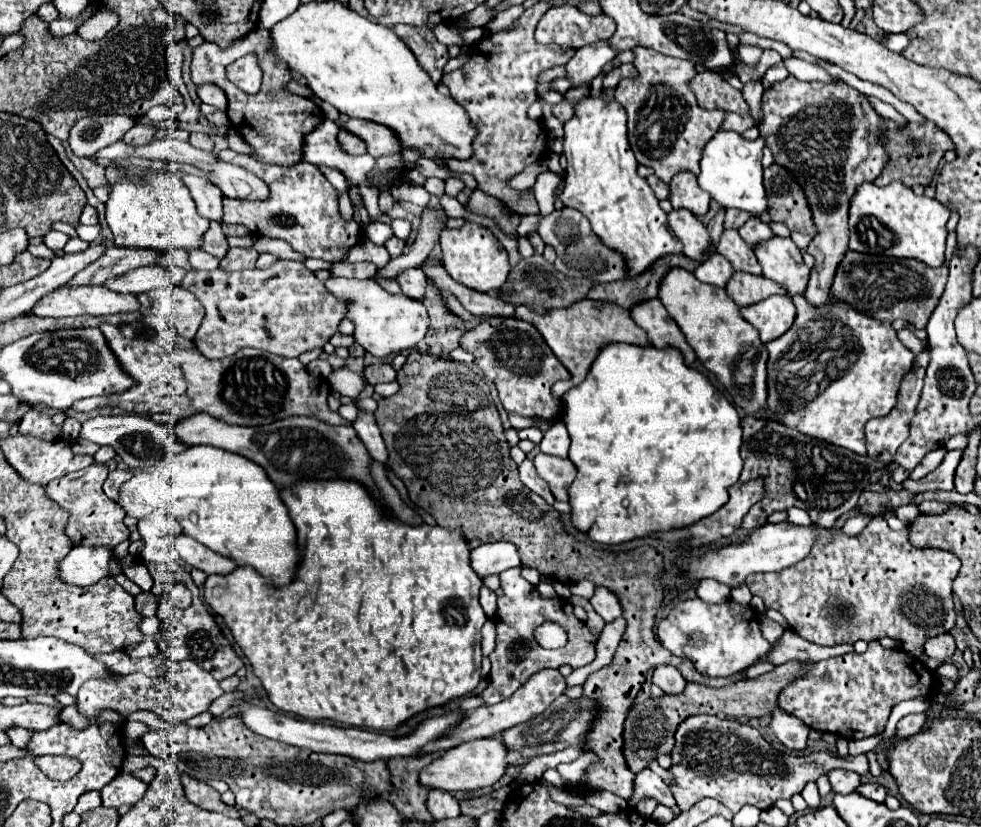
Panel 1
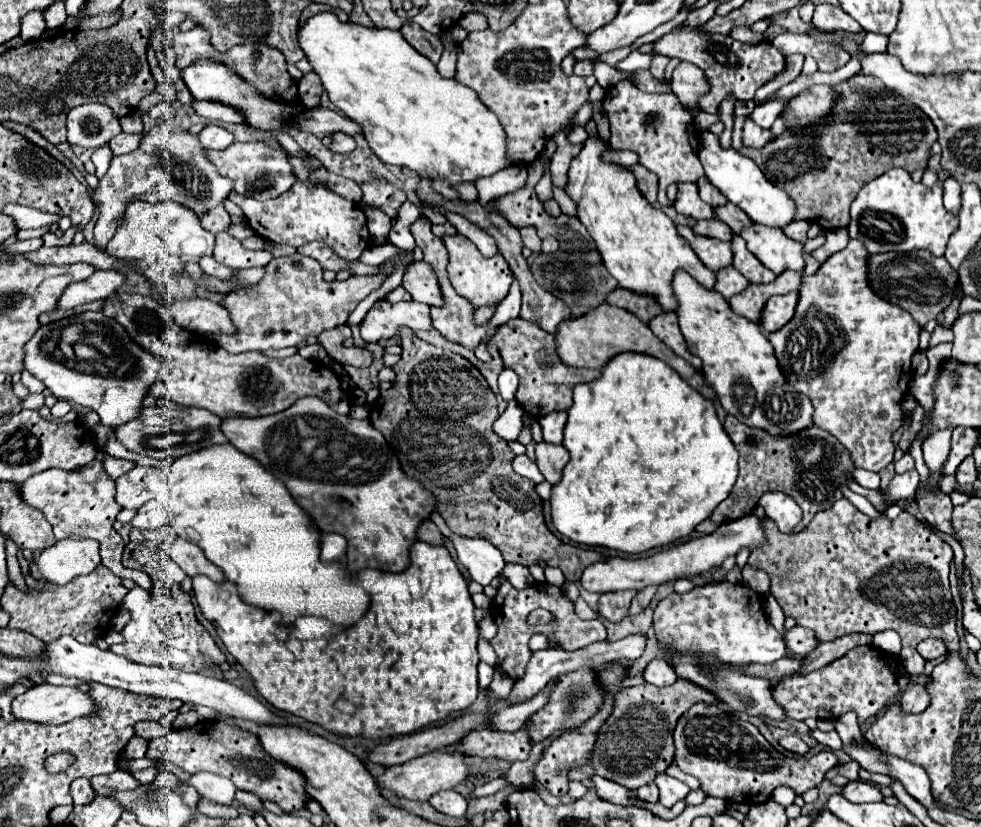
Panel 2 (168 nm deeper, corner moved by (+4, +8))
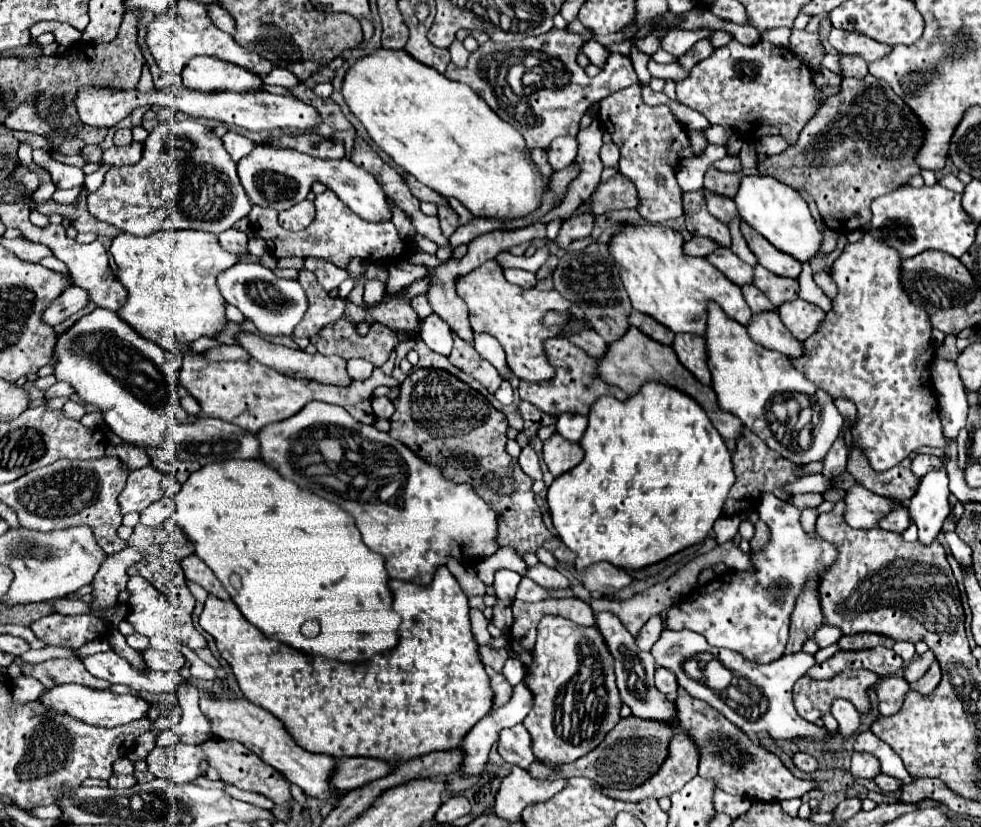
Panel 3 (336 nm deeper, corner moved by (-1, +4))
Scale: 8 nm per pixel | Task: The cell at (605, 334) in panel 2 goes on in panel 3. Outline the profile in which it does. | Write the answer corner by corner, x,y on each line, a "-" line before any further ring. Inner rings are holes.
629,326
629,330
615,342
611,342
607,346
607,354
603,358
597,358
597,370
601,374
601,378
613,386
619,386
621,390
625,390
629,396
635,394
639,390
639,386
647,380
661,380
661,382
667,382
675,388
679,388
681,392
689,394
691,398
695,398
701,408
707,412
707,416
711,418
713,426
719,430
719,434
723,438
729,438
729,440
737,440
737,434
741,430
741,420
737,420
733,414
729,412
723,412
717,404
717,396
713,392
711,386
705,386
701,384
677,358
677,354
673,352
671,346
665,346
665,344
659,344
655,342
653,338
649,338
647,334
643,334
639,328
635,326

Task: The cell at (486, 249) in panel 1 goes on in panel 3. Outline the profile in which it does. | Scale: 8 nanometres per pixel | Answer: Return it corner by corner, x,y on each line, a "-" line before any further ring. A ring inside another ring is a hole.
495,260
481,264
477,270
465,276
459,276
455,280
455,286
457,294
469,308
471,328
475,332
489,332
501,342
507,352
507,364
517,374
517,378
527,382
543,382
553,378
553,368
547,364
547,356
543,352
543,340
549,336
559,336
559,330
545,330
539,322
547,310
563,310
569,312
575,320
583,322
585,318
581,310
577,310
573,302
565,302
565,298
561,298
555,290
523,290
521,286
507,282
503,276
503,268

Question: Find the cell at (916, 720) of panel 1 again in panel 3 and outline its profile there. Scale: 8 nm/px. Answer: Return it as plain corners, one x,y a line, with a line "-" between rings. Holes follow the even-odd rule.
935,662
923,678
919,678
917,682
911,682
909,686
911,686
911,690
915,690
915,692
919,692
919,694
925,696
925,694
931,694
935,690
935,686
939,684
939,680
941,680
941,670
939,670
939,664

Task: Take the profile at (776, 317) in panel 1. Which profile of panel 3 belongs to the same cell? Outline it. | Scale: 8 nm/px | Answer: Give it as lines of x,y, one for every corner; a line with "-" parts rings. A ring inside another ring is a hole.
801,298
791,300
791,302
783,302
777,310
779,310
781,322
785,324
785,328
801,342
805,338
809,338
809,334
813,334
813,330
817,330
819,322
825,316
825,312
819,306
805,302

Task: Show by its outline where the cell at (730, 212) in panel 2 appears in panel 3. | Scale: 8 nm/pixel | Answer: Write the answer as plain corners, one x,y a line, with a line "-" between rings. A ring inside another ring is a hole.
705,190
705,200
707,200
709,212
715,218
719,218
721,222
725,222
725,224
729,224
733,218
739,216
737,206
735,206
735,202
731,198
725,198
725,196
719,196
719,194
711,194
711,192

